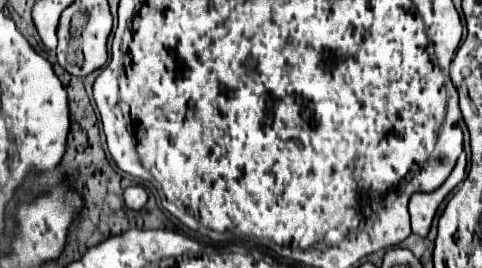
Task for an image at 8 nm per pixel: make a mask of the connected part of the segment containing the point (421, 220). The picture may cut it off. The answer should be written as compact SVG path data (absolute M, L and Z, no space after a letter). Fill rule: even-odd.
M462 154L456 162L456 168L452 170L452 174L448 176L448 180L432 190L432 192L416 192L412 194L410 198L410 216L412 216L412 232L418 234L418 236L426 236L430 226L432 226L432 220L434 220L434 214L440 206L440 202L466 178L466 154Z

